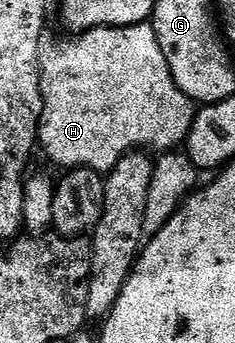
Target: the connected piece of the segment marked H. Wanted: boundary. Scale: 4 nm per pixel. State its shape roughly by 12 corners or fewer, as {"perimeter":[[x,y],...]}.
{"perimeter":[[150,23],[41,42],[38,145],[105,175],[195,102]]}

